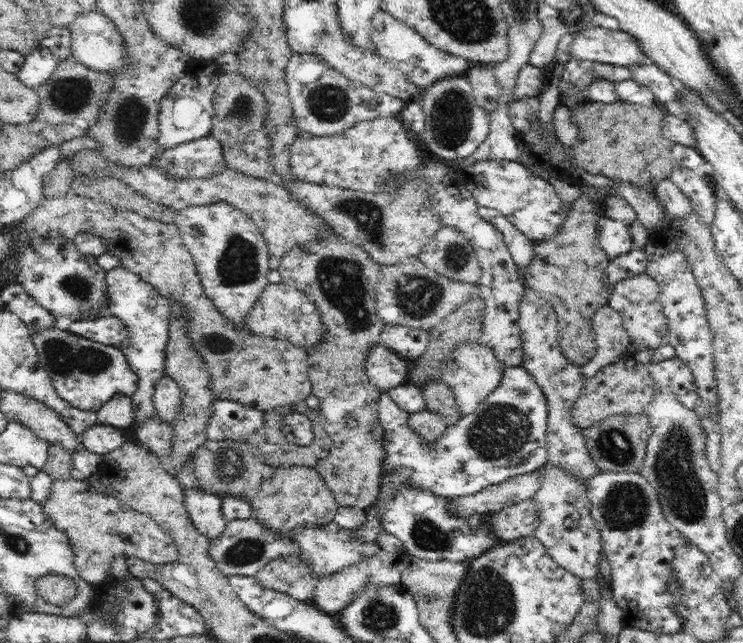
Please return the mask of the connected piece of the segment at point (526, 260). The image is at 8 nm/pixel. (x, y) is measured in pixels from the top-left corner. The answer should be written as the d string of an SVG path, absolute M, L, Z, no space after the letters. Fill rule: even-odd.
M479 207L478 212L484 220L493 224L495 230L503 234L504 242L518 265L518 272L524 276L533 257L535 242L520 232L499 210Z

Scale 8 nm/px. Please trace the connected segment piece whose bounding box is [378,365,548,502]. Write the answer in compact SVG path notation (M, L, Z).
M507 366L500 385L478 406L472 416L461 416L434 444L425 444L408 424L409 412L400 408L384 391L378 404L379 423L384 429L385 460L381 498L386 502L398 488L415 486L436 496L473 495L514 476L529 474L547 465L546 396L523 366Z

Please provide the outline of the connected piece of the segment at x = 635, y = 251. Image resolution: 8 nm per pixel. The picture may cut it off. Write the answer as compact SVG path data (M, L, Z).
M632 248L630 252L611 259L605 270L605 284L613 287L621 280L644 273L646 261L643 248Z

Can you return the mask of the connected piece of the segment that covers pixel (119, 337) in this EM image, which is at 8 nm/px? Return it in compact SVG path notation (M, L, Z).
M109 314L94 320L81 319L72 322L68 331L98 343L119 347L128 340L128 329L122 320Z

